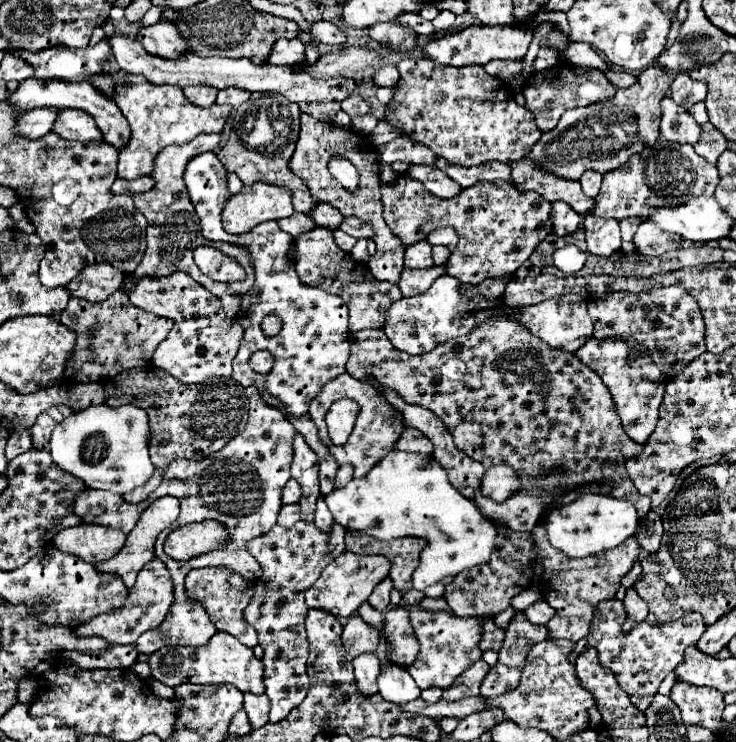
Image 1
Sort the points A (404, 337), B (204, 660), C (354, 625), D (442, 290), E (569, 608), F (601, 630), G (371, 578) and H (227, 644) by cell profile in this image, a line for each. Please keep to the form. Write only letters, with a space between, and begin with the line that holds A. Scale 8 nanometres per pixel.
A D
B H
C
E
F
G

